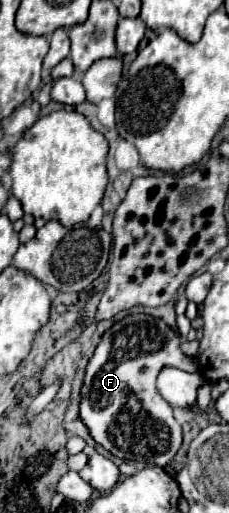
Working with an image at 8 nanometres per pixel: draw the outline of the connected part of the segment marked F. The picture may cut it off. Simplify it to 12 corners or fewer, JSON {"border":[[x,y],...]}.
{"border":[[131,313],[87,363],[79,417],[119,459],[165,467],[181,425],[155,387],[197,371],[165,321]]}

